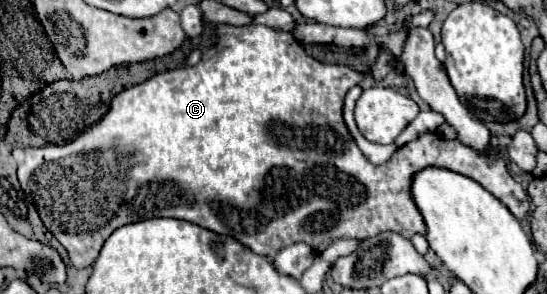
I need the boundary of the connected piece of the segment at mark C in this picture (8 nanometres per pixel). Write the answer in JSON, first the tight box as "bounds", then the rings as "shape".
{"bounds":[17,25,529,269],"shape":[[[219,25],[217,27],[219,33],[219,41],[215,47],[207,49],[201,57],[201,61],[195,67],[183,67],[183,69],[173,69],[173,71],[165,71],[165,73],[157,73],[155,77],[147,79],[141,85],[133,85],[129,89],[125,89],[123,93],[115,95],[111,101],[111,109],[109,113],[93,127],[89,127],[83,135],[79,135],[75,141],[69,141],[65,145],[47,145],[47,147],[35,147],[35,149],[25,149],[25,161],[19,165],[17,175],[19,175],[19,183],[21,189],[27,193],[27,197],[33,201],[41,221],[45,223],[45,227],[55,235],[55,239],[67,249],[71,263],[77,269],[89,267],[105,239],[119,227],[127,225],[127,223],[137,223],[143,219],[151,219],[151,217],[173,217],[173,219],[183,219],[183,221],[191,221],[199,227],[205,227],[209,231],[221,233],[221,235],[229,235],[233,239],[237,239],[239,243],[247,245],[251,251],[265,255],[265,257],[275,257],[275,253],[279,253],[279,249],[285,249],[287,245],[293,243],[307,243],[315,253],[323,253],[333,241],[337,239],[357,239],[357,241],[365,241],[369,237],[375,237],[377,233],[383,231],[395,231],[407,239],[411,239],[415,233],[425,235],[425,223],[423,223],[423,215],[419,213],[419,207],[415,205],[415,201],[411,201],[411,177],[415,173],[419,173],[419,169],[427,169],[427,167],[441,167],[441,169],[451,169],[455,173],[461,173],[465,177],[471,177],[473,181],[477,181],[481,187],[485,187],[493,197],[497,197],[503,205],[509,207],[509,211],[517,217],[517,219],[527,219],[529,217],[529,195],[527,191],[509,175],[507,163],[499,157],[497,147],[491,145],[489,147],[489,155],[481,155],[475,149],[459,143],[459,141],[447,141],[447,139],[439,139],[435,133],[425,133],[419,139],[403,145],[401,149],[395,151],[395,155],[383,163],[383,165],[373,165],[371,161],[367,161],[367,157],[363,157],[361,149],[355,145],[345,121],[343,121],[343,99],[345,93],[359,85],[359,79],[363,81],[363,73],[353,71],[351,67],[345,65],[327,65],[327,63],[319,63],[317,59],[309,57],[305,53],[305,49],[299,45],[299,41],[281,29],[271,29],[267,25],[247,25],[247,27],[231,27],[231,25]]]}

